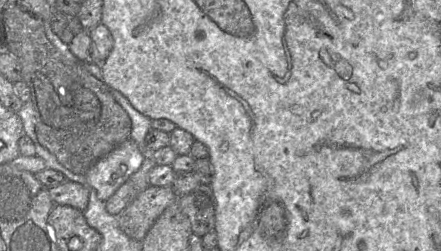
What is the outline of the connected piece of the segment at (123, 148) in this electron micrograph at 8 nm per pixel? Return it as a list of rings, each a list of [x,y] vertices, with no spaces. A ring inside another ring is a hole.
[[[127,140],[97,161],[85,177],[96,190],[98,199],[106,202],[138,171],[144,159],[144,149]]]

